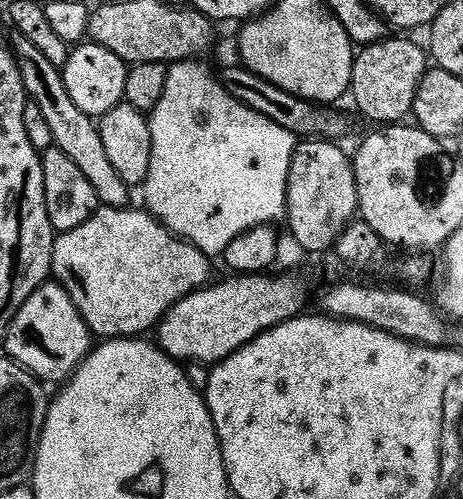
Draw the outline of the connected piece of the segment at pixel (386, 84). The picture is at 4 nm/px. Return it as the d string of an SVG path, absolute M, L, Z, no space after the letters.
M389 35L387 38L363 45L352 58L350 97L352 96L357 110L366 119L377 120L375 123L380 126L403 121L411 113L418 82L426 71L425 49L420 49L414 41L407 40L404 37L407 35L392 35L396 36Z

